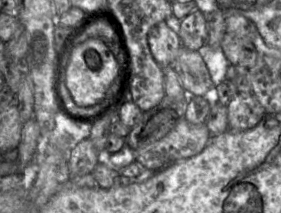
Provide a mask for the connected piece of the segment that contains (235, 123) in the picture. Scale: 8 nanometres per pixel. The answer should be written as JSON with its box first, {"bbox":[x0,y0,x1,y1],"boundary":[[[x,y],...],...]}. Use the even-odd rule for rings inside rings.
{"bbox":[226,93,265,131],"boundary":[[[237,93],[226,105],[229,128],[245,131],[255,127],[265,116],[265,110],[251,93]]]}

